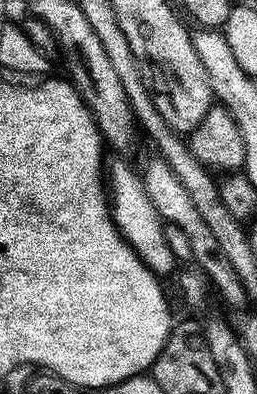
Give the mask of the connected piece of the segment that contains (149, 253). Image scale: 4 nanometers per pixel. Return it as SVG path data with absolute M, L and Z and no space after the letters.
M115 157L115 162L108 166L108 198L112 203L114 222L118 225L118 233L125 242L136 251L142 263L159 276L170 274L180 266L179 260L173 255L165 236L167 223L162 221L160 212L156 212L156 204L152 204L152 196L148 196L142 175L137 169L129 166L127 159Z

